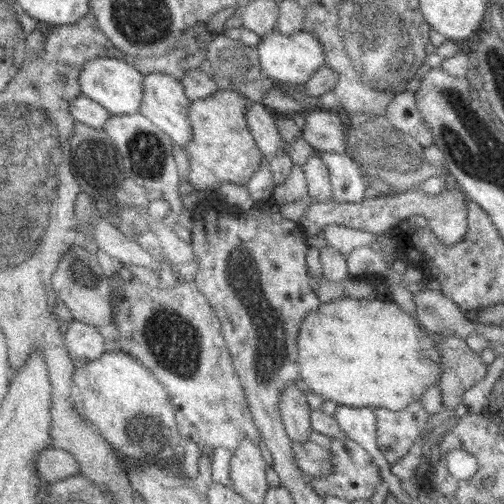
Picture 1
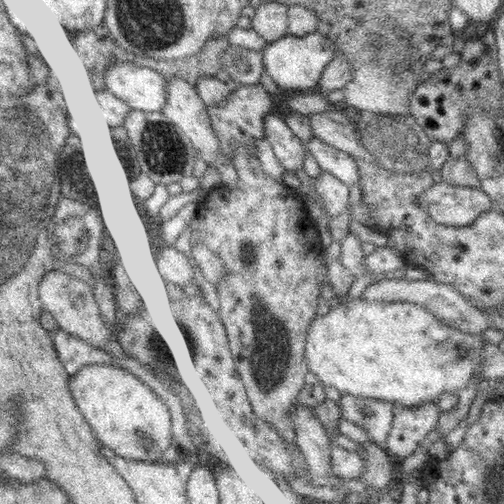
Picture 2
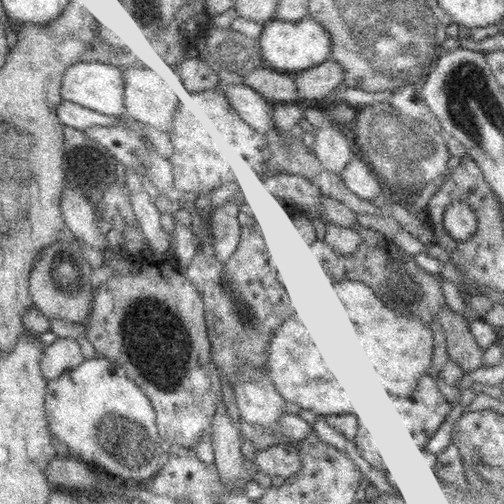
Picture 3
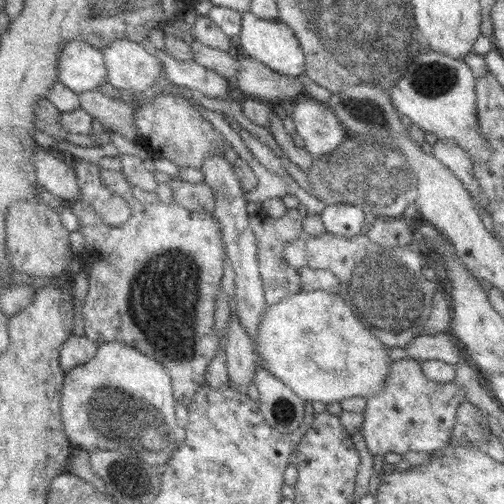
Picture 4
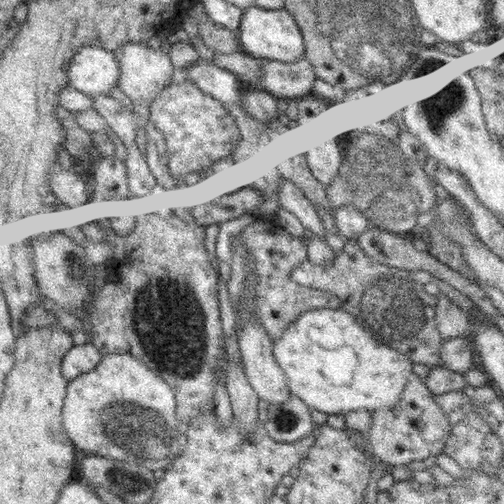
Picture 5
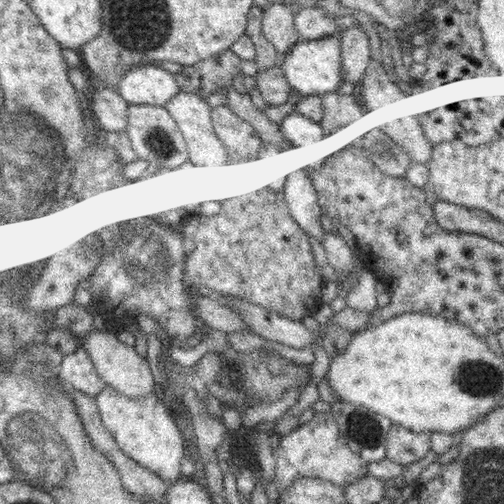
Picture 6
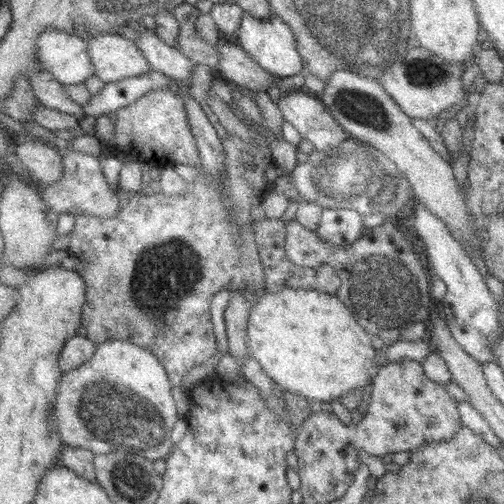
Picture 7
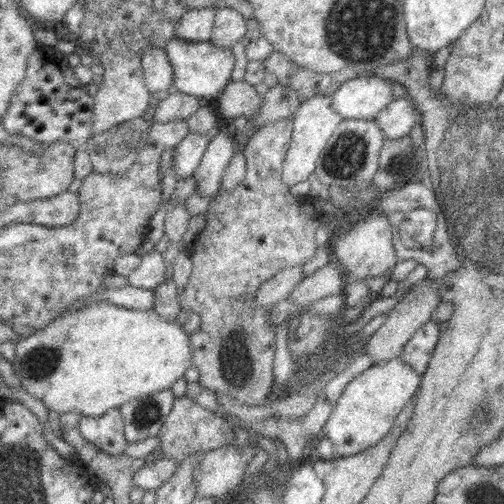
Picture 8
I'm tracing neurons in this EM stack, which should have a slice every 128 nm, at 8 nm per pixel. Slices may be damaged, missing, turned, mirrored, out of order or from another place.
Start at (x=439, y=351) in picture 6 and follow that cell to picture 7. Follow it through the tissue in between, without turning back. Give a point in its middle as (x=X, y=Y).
(x=309, y=341)

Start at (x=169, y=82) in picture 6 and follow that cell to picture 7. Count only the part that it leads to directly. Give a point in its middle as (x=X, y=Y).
(x=67, y=56)

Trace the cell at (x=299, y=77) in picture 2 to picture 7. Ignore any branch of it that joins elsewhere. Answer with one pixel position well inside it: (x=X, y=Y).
(x=270, y=39)

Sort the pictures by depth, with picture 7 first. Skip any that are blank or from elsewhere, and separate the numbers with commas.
7, 4, 5, 3, 1, 2, 8, 6

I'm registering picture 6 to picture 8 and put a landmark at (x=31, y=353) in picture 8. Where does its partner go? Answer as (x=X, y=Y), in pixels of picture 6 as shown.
(x=474, y=362)

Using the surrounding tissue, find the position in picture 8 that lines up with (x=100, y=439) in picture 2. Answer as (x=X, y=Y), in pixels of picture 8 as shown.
(x=394, y=434)

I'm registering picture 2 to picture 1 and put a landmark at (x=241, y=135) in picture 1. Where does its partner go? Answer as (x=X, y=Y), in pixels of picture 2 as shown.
(x=248, y=131)

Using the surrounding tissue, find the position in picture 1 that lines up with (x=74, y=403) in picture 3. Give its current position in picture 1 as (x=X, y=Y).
(x=88, y=393)

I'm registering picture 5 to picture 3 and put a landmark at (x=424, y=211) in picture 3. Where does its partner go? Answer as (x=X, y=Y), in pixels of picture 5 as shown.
(x=414, y=238)

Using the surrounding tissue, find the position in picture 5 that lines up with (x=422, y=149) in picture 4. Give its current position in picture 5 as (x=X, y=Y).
(x=428, y=167)

